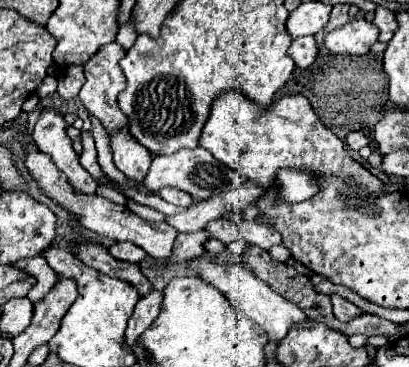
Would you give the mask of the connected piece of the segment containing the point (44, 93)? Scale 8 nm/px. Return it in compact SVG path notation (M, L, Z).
M46 76L40 86L36 90L39 98L47 97L56 92L58 85L57 78L54 76Z

